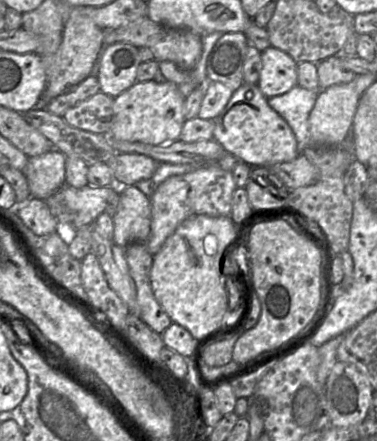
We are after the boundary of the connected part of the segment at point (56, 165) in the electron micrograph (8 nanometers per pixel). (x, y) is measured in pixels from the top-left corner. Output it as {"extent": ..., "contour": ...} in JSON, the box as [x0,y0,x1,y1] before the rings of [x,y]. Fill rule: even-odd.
{"extent":[24,147,66,200],"contour":[[[54,147],[41,155],[29,157],[24,173],[31,197],[47,200],[66,184],[66,155]]]}

